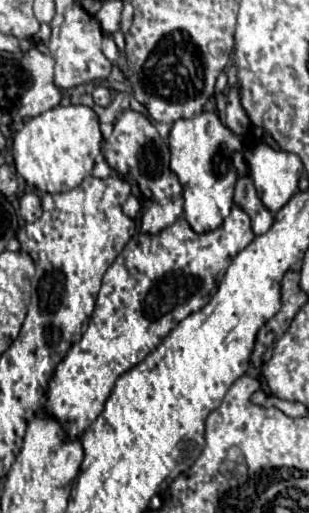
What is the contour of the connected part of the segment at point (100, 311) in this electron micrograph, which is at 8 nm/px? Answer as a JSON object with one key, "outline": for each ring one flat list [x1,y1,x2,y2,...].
{"outline":[[233,206,231,214,223,220,223,224,217,230,197,236,197,232,193,232,187,220,179,216,177,222,163,228,159,234,151,236,145,232,137,232,127,242,127,246,121,250,121,254,115,258,115,262,107,268,103,276,95,310,89,328,81,338,81,344,75,344,69,350,67,358,57,366,49,382,49,398,45,410,63,422,65,434,71,440,79,438,85,432,85,428,91,426,91,422,103,412,105,400,109,398,115,380,123,372,143,362,143,358,151,354,163,342,163,338,177,326,175,322,181,322,187,314,201,310,211,300,219,280,227,270,229,258,237,256,253,238,255,234,251,230,249,216,239,206]]}

